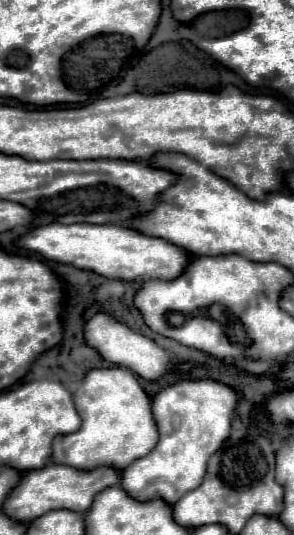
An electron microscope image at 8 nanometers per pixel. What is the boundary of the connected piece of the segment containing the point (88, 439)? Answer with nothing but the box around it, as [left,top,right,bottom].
[54,366,158,472]

